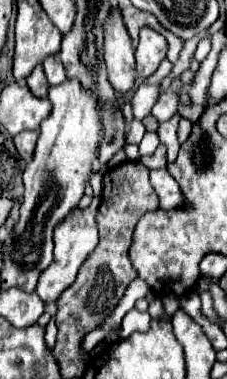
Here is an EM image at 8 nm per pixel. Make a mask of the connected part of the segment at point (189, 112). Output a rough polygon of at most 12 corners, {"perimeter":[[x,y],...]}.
{"perimeter":[[179,105],[179,115],[195,123],[203,113],[201,105]]}

